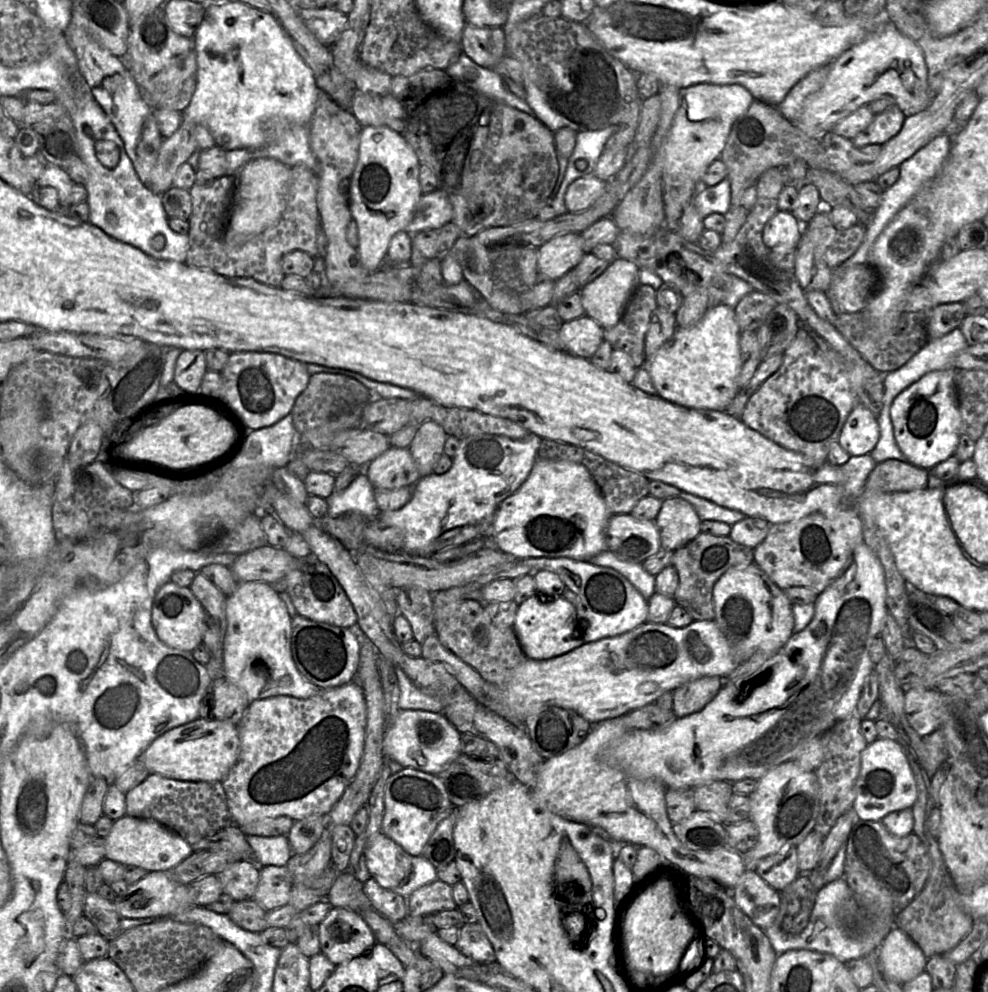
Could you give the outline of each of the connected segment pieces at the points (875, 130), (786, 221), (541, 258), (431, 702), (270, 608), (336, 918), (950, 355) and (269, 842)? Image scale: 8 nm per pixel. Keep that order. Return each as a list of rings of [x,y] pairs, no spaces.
[[[897,105],[875,115],[869,126],[852,139],[854,147],[885,144],[899,133],[906,118],[905,113]]]
[[[778,211],[766,224],[763,231],[763,242],[771,253],[785,254],[795,251],[803,235],[805,224],[799,222],[793,213]]]
[[[581,233],[557,236],[538,248],[538,271],[553,281],[573,270],[587,252]]]
[[[395,668],[400,690],[400,710],[424,710],[433,713],[441,713],[443,705],[437,698],[423,693],[400,668]]]
[[[238,581],[234,593],[227,597],[226,617],[224,676],[246,693],[249,702],[278,695],[307,699],[320,692],[295,666],[291,654],[291,617],[271,584]]]
[[[332,907],[327,916],[318,924],[318,930],[320,952],[335,965],[360,955],[366,955],[365,951],[372,948],[377,942],[374,933],[360,913],[346,908]]]
[[[959,328],[943,337],[929,340],[903,366],[883,376],[883,383],[887,389],[886,407],[889,407],[890,410],[897,395],[925,374],[954,368],[955,357],[968,346]]]
[[[246,835],[245,838],[253,850],[254,863],[260,868],[270,865],[286,866],[293,855],[286,835]]]

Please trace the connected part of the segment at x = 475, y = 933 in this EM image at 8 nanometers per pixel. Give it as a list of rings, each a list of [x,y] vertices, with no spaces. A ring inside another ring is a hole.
[[[478,922],[461,925],[458,941],[454,946],[475,962],[493,963],[496,961],[494,949]]]

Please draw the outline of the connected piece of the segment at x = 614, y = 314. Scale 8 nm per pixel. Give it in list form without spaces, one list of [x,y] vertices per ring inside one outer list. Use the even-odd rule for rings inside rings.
[[[617,258],[592,282],[580,290],[585,315],[597,321],[603,329],[610,328],[621,319],[627,304],[640,285],[639,267],[633,262]]]

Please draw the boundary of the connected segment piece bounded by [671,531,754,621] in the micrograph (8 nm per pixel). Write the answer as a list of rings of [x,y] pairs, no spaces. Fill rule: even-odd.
[[[701,531],[694,539],[673,553],[671,564],[679,576],[678,587],[673,595],[675,603],[685,608],[694,620],[713,620],[715,583],[728,570],[753,563],[753,555],[754,549],[733,541],[729,535],[715,536]]]

